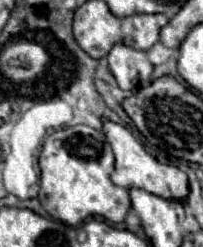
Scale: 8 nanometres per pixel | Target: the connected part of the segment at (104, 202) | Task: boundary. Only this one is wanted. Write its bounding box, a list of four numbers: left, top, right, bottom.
[40,125,132,227]

